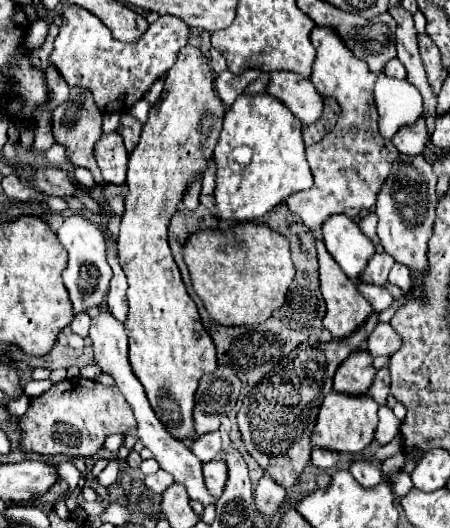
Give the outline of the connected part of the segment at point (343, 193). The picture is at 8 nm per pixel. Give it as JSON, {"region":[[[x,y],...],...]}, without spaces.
{"region":[[[314,28],[312,44],[316,48],[316,60],[312,64],[310,80],[322,96],[332,96],[340,104],[340,116],[346,118],[342,120],[340,132],[336,122],[330,134],[306,148],[306,158],[314,176],[314,186],[310,190],[288,196],[286,204],[294,214],[302,218],[302,222],[312,232],[320,232],[324,220],[332,214],[356,218],[362,208],[372,208],[400,152],[394,148],[394,144],[390,144],[390,140],[384,140],[378,134],[378,116],[372,100],[376,74],[372,74],[366,62],[358,60],[344,46],[344,42],[336,36],[332,28]]]}

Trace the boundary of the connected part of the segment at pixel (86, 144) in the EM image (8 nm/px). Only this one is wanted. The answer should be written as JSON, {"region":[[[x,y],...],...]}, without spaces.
{"region":[[[72,88],[70,90],[70,96],[64,104],[60,104],[54,114],[52,114],[52,134],[54,134],[54,142],[64,146],[66,148],[66,154],[68,154],[68,162],[78,168],[88,168],[96,180],[96,184],[100,188],[106,186],[106,182],[102,180],[102,174],[100,174],[100,168],[96,166],[96,160],[94,160],[94,146],[96,142],[100,140],[102,136],[102,112],[98,110],[98,106],[94,104],[94,98],[88,90],[84,88]]]}

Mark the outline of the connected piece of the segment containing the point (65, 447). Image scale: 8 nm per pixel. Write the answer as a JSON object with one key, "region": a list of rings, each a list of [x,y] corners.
{"region":[[[74,378],[54,384],[42,396],[30,398],[28,410],[18,420],[22,432],[20,450],[30,454],[66,454],[66,456],[92,456],[96,454],[104,438],[110,434],[130,434],[136,428],[130,404],[120,396],[116,386],[104,386],[96,380]]]}

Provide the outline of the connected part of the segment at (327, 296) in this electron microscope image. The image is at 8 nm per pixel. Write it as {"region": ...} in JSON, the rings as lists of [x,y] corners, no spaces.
{"region":[[[316,240],[316,248],[318,248],[318,260],[320,260],[322,296],[328,306],[326,316],[324,316],[324,328],[332,334],[332,338],[346,338],[348,334],[354,334],[374,310],[368,304],[368,300],[358,292],[356,284],[352,280],[348,280],[348,276],[344,276],[344,272],[340,272],[340,266],[336,266],[332,256],[328,256],[328,250],[324,248],[322,240]]]}

